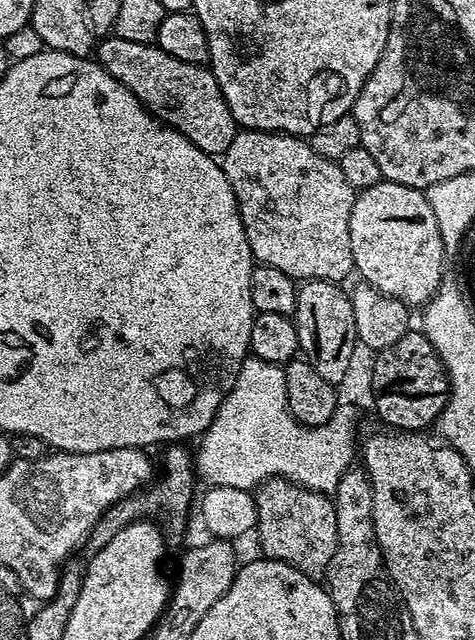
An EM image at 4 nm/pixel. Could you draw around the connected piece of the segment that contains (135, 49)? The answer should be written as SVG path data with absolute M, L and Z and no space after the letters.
M114 34L100 38L93 55L109 74L135 94L147 112L181 132L197 145L197 149L216 157L222 157L225 149L229 149L237 124L217 81L206 66L177 61L177 57L165 53L154 43L125 41Z

